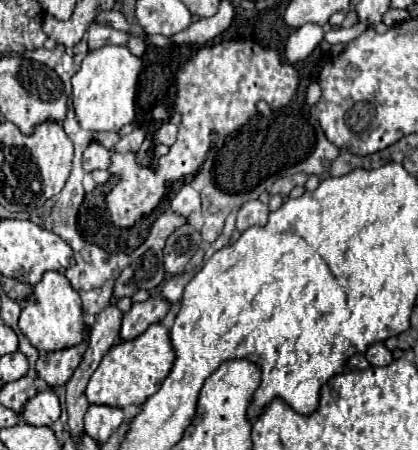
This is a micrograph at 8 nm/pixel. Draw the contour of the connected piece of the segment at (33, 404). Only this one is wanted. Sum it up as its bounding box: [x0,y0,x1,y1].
[22,391,60,427]

